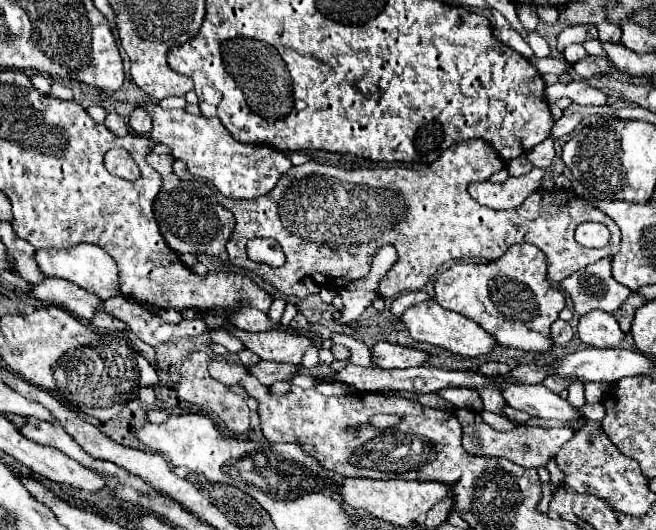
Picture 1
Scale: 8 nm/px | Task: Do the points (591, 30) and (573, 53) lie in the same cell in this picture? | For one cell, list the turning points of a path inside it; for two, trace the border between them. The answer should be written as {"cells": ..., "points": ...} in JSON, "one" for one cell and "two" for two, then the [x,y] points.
{"cells":"two","points":[[561,57],[563,56],[563,53],[565,53],[565,49],[569,47],[569,45],[582,45]]}

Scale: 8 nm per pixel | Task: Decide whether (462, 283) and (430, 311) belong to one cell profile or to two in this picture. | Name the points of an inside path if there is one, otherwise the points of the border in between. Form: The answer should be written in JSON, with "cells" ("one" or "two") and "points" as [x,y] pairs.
{"cells":"two","points":[[434,299],[441,307],[461,313],[461,315],[475,321],[481,329],[484,329],[495,338],[496,345]]}

